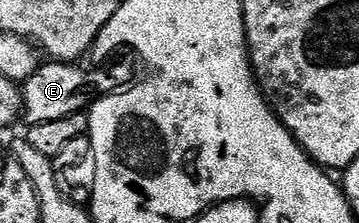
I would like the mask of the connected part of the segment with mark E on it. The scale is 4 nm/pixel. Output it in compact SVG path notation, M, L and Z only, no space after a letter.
M41 62L34 74L22 84L23 122L31 125L42 121L58 121L58 117L79 115L93 101L127 88L133 82L131 79L132 67L128 63L116 63L105 71L84 72L76 63Z

